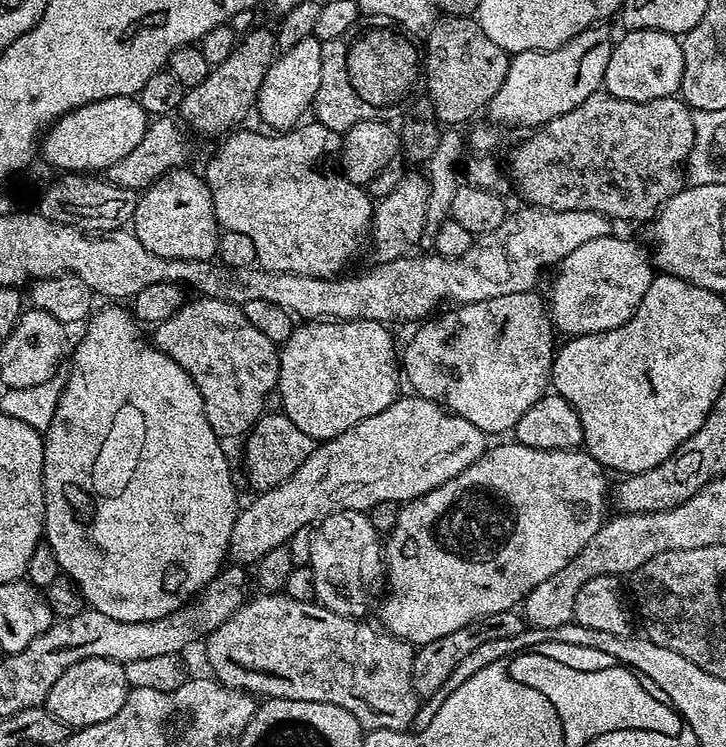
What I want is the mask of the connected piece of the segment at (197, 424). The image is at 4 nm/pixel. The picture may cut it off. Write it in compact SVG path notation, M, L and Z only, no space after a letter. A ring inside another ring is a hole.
M127 307L124 308L104 308L100 313L93 315L87 321L88 329L84 332L84 337L80 340L80 345L76 349L71 349L70 360L72 356L72 369L66 373L64 388L61 391L57 402L57 409L54 410L53 420L50 422L47 431L43 433L44 438L44 536L46 543L52 548L54 556L58 560L58 566L61 573L70 577L76 583L78 590L84 595L85 605L94 610L98 610L102 614L108 615L109 618L118 618L118 622L150 622L158 618L166 618L174 610L184 607L189 600L193 599L206 585L220 575L225 567L226 561L229 559L228 547L230 546L230 530L234 530L234 522L236 521L236 513L238 511L238 503L236 504L236 484L232 481L232 468L228 465L228 456L224 453L221 437L217 436L215 430L210 426L210 422L206 422L206 410L202 406L202 394L198 390L198 386L194 386L194 382L190 378L190 374L186 370L182 370L182 366L178 366L178 362L174 362L174 358L170 358L161 348L157 348L151 339L144 337L145 329L138 323L133 313Z

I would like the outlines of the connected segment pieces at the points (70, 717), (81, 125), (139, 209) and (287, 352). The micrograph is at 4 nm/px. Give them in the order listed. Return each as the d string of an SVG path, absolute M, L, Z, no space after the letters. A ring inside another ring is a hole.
M86 658L70 666L70 670L66 670L66 674L62 674L62 678L50 686L46 707L50 714L54 714L54 718L75 730L106 722L106 718L114 718L114 714L122 710L129 691L123 664L106 658Z
M115 96L102 98L98 102L90 102L81 108L61 116L42 136L42 156L48 164L53 164L64 174L100 174L118 158L126 158L138 142L142 142L142 134L146 134L150 116L144 112L139 99L131 96Z
M187 167L177 168L162 178L154 181L149 188L139 193L136 209L130 221L131 231L136 233L138 242L150 250L150 254L158 254L171 260L212 260L217 255L222 229L214 214L214 202L210 198L210 190L203 175L188 172Z
M331 319L300 322L293 327L290 338L279 349L278 397L284 415L294 422L294 426L298 426L298 430L302 430L302 434L310 434L317 442L332 440L350 430L352 424L386 410L386 406L398 399L400 380L402 384L402 376L398 371L398 348L396 352L396 344L387 330L378 321L333 322Z

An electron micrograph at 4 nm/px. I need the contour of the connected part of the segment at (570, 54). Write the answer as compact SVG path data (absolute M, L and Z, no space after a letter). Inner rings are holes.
M593 26L549 52L515 53L509 59L506 78L502 86L498 86L498 94L494 94L487 106L487 119L496 126L517 124L520 128L535 130L562 114L570 114L574 106L582 106L586 98L601 91L613 43L614 36L604 26Z

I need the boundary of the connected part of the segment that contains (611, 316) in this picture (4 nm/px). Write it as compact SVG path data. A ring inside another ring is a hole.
M611 234L583 243L561 261L554 272L556 281L552 284L552 300L550 296L550 315L555 331L565 332L563 335L571 338L609 332L625 324L636 313L636 307L642 302L654 275L654 260L649 249L645 248L632 240L623 240L617 234Z

